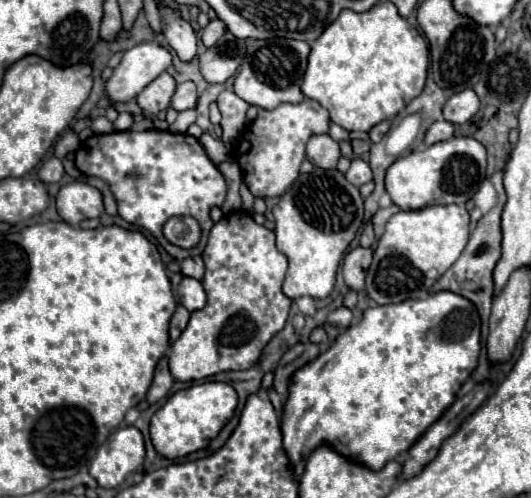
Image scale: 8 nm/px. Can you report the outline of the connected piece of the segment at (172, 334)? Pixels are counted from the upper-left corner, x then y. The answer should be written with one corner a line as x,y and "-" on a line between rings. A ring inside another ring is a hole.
179,304
177,310
175,310
175,314
173,314
173,318
171,318
171,324
169,324
169,338
171,338
171,342
175,342
175,340
179,338
179,334
181,334
181,330
185,328
189,316
191,316
191,314

